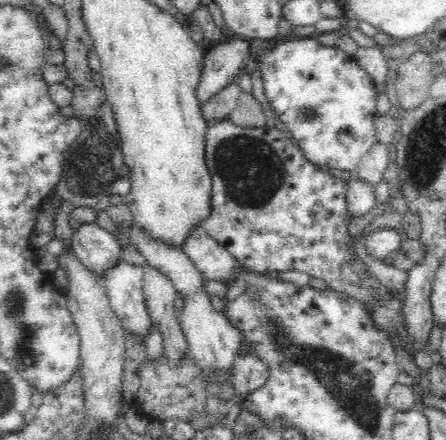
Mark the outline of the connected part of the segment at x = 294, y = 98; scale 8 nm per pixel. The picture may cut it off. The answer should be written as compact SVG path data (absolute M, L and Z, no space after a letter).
M309 37L287 38L282 44L273 44L260 53L260 72L266 98L274 114L282 120L291 133L290 136L299 145L304 156L314 164L353 171L373 144L377 143L375 120L379 116L376 110L377 92L372 78L364 71L353 55L346 54L341 48L326 46Z

